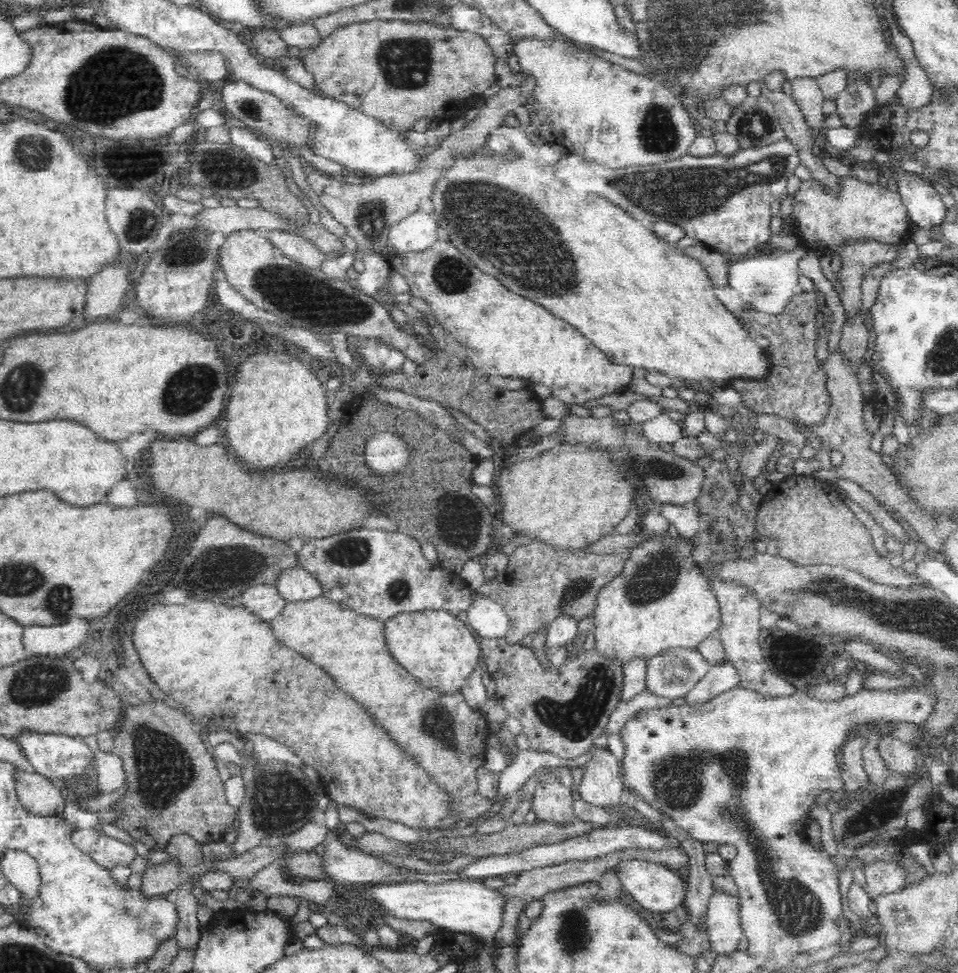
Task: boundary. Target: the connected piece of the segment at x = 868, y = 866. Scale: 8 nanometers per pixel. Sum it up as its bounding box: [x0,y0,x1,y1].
[862,860,910,900]

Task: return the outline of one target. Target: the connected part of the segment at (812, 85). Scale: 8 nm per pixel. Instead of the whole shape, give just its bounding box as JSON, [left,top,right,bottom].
[791,77,826,138]

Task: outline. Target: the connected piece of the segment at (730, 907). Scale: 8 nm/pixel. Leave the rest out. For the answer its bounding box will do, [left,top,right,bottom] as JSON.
[706,892,743,954]

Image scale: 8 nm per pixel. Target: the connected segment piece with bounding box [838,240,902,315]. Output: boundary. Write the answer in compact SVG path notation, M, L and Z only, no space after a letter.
M876 241L852 242L838 253L842 258L840 279L845 291L840 295L844 311L853 315L860 309L863 276L881 263L890 263L898 258L902 245Z

